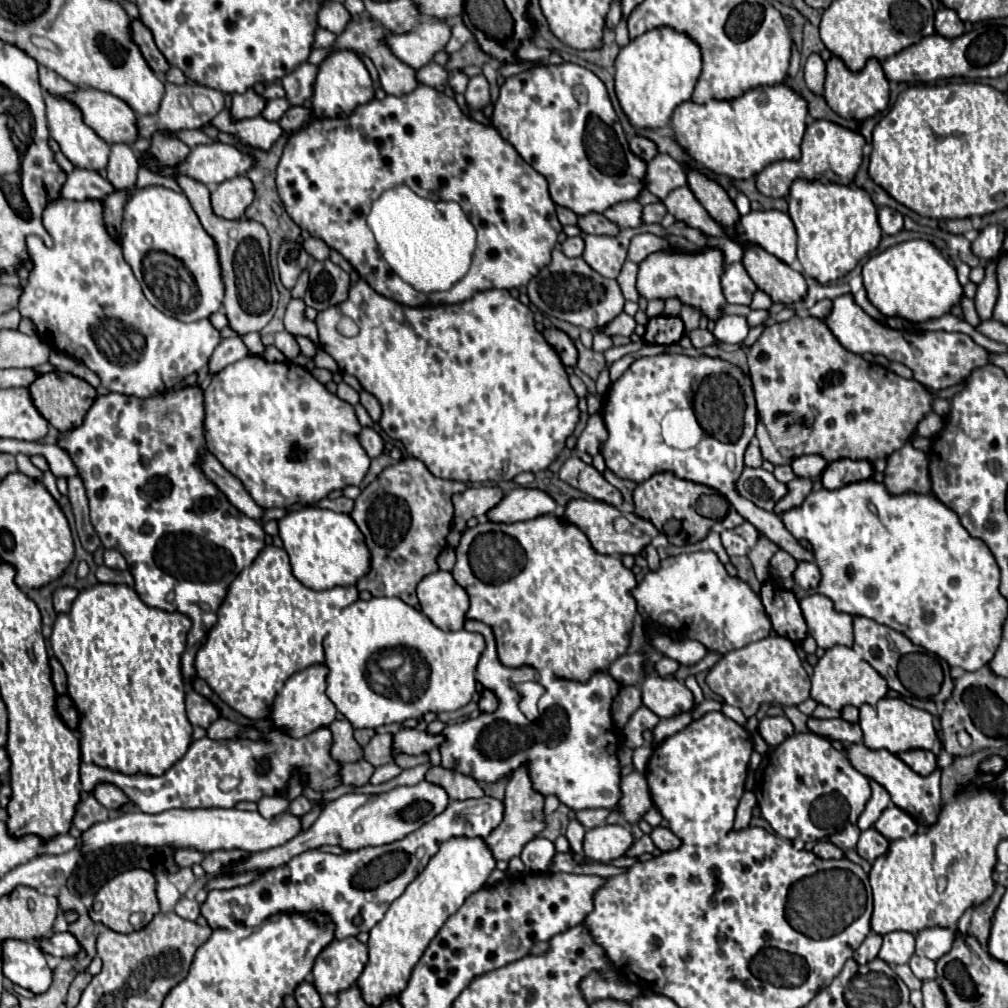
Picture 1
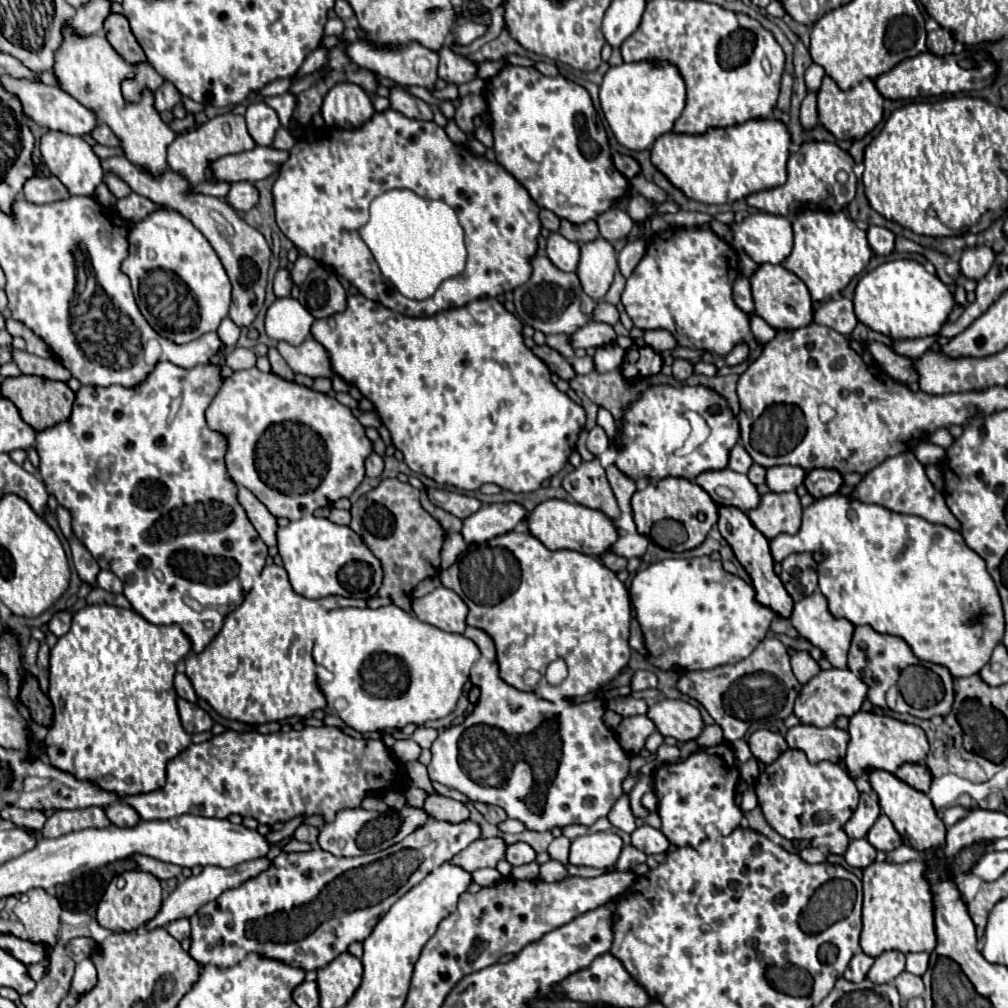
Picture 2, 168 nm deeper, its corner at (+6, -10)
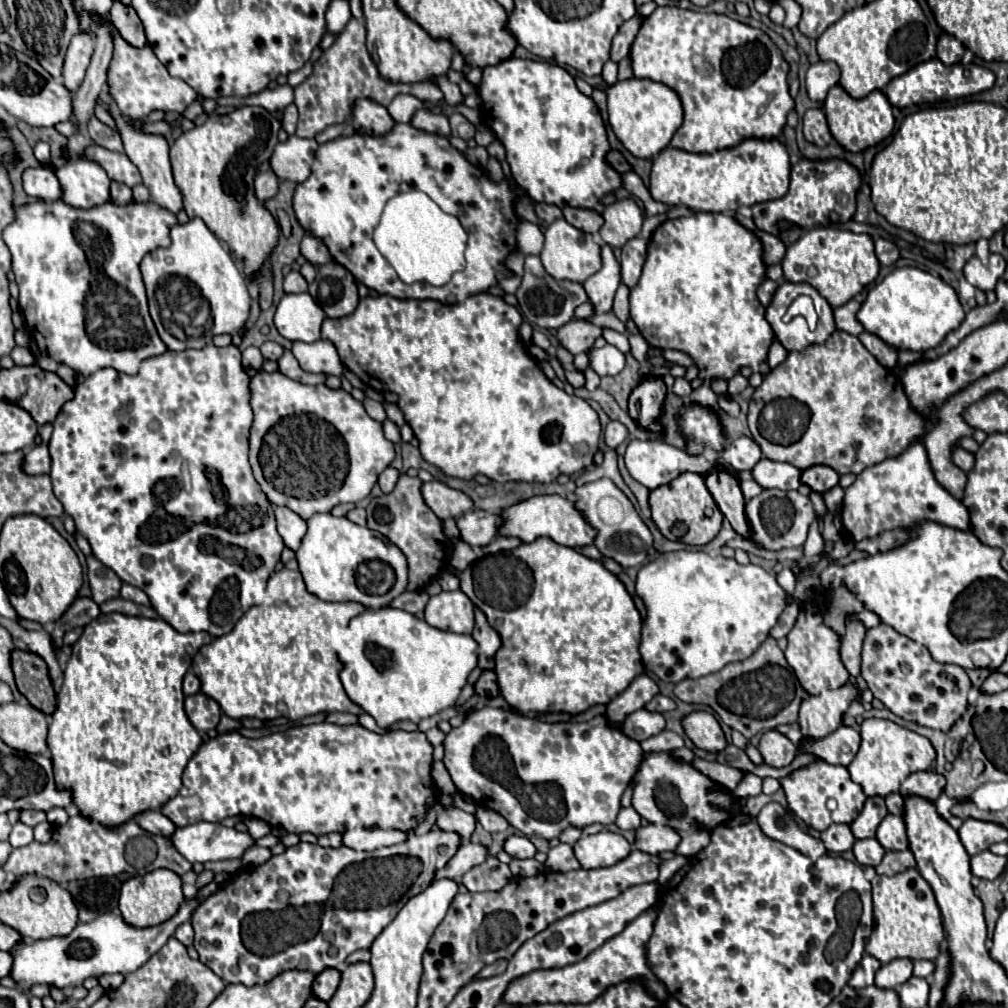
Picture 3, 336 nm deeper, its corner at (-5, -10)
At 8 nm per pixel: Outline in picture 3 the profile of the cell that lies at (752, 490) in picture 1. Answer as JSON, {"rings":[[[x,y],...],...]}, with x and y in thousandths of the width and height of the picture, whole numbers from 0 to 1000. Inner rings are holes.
{"rings":[[[626,437],[622,440],[622,448],[620,448],[620,462],[622,462],[626,474],[630,474],[634,480],[642,482],[644,486],[650,486],[652,482],[662,480],[668,474],[672,474],[676,468],[699,470],[711,454],[713,454],[713,450],[709,446],[697,446],[695,450],[688,452],[682,446],[674,446],[656,437]]]}

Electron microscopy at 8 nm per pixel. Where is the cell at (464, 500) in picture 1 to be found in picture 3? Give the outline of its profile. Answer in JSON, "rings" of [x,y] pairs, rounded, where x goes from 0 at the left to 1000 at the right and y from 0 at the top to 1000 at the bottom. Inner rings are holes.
{"rings":[[[426,476],[418,480],[418,490],[422,500],[432,508],[434,514],[453,514],[455,510],[469,504],[469,498],[455,486],[445,484],[439,478]]]}

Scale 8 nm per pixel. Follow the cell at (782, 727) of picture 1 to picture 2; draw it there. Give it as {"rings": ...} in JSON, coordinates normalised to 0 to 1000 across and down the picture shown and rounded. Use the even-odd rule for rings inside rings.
{"rings":[[[750,724],[744,730],[742,740],[748,752],[754,754],[756,758],[766,758],[776,746],[782,744],[778,730],[774,726],[764,726],[764,724]]]}

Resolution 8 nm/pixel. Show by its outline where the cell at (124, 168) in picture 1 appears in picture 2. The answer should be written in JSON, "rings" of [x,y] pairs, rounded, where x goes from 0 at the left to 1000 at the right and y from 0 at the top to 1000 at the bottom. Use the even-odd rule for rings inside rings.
{"rings":[[[105,171],[105,175],[103,175],[103,181],[105,181],[105,185],[107,185],[107,188],[119,198],[119,196],[125,196],[131,188],[129,188],[129,185],[121,179],[121,177],[117,177],[113,171]]]}

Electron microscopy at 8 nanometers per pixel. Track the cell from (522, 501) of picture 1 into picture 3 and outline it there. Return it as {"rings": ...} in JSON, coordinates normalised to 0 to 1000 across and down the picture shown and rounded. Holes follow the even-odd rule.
{"rings":[[[465,506],[453,514],[453,524],[455,524],[457,536],[461,540],[465,540],[467,544],[485,540],[493,532],[495,522],[497,522],[497,512],[493,508]]]}

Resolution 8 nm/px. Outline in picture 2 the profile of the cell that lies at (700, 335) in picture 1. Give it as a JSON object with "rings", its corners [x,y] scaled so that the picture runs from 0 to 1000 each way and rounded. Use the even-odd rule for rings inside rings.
{"rings":[[[673,355],[673,357],[669,357],[669,361],[667,361],[667,369],[669,369],[669,373],[671,373],[673,377],[681,377],[681,375],[688,369],[688,361],[687,361],[685,357]]]}

